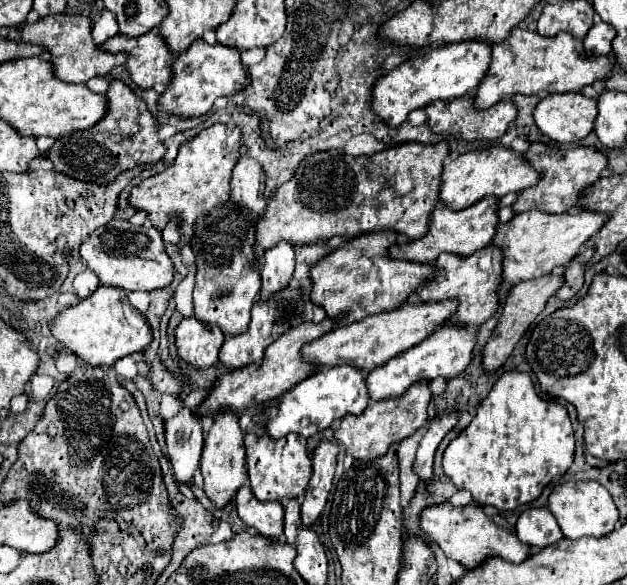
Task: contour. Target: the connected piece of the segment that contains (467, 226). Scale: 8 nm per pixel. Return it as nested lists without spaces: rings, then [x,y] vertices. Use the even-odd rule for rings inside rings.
[[[495,196],[483,198],[477,204],[469,206],[469,210],[459,210],[459,212],[453,212],[451,208],[437,206],[431,212],[429,232],[423,238],[419,238],[419,240],[407,242],[405,246],[399,246],[399,244],[391,246],[389,248],[389,256],[397,258],[397,260],[407,260],[407,262],[419,262],[419,264],[435,262],[435,258],[441,252],[451,252],[451,254],[457,254],[457,256],[471,256],[473,252],[477,252],[477,250],[485,248],[487,244],[491,244],[491,240],[495,236],[495,226],[499,222],[497,208],[499,206],[497,206],[497,198]]]

